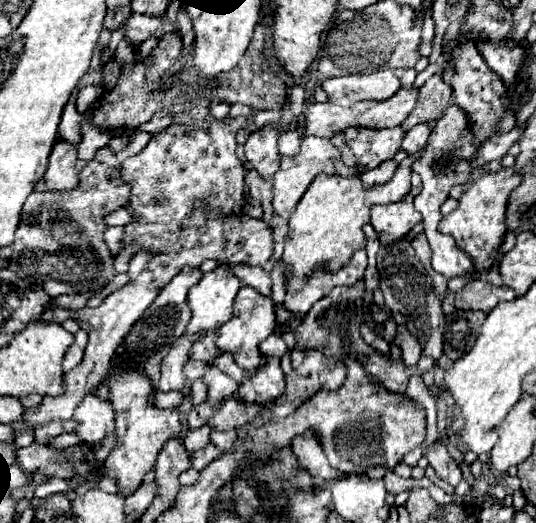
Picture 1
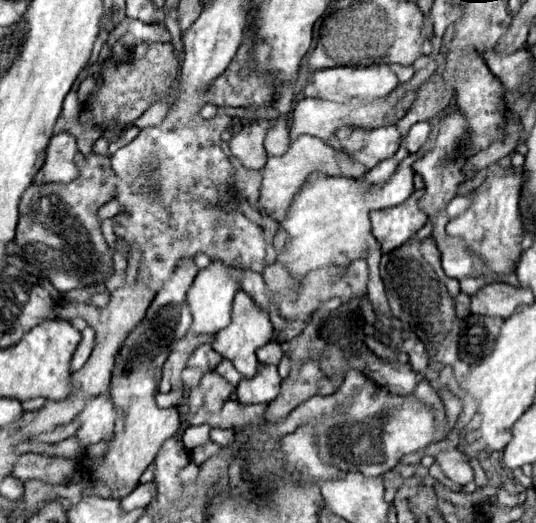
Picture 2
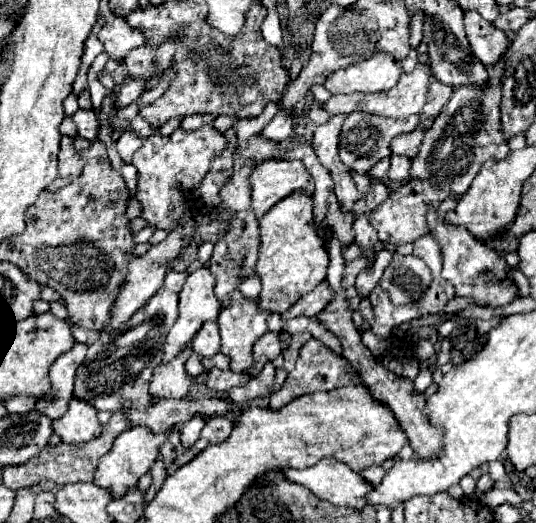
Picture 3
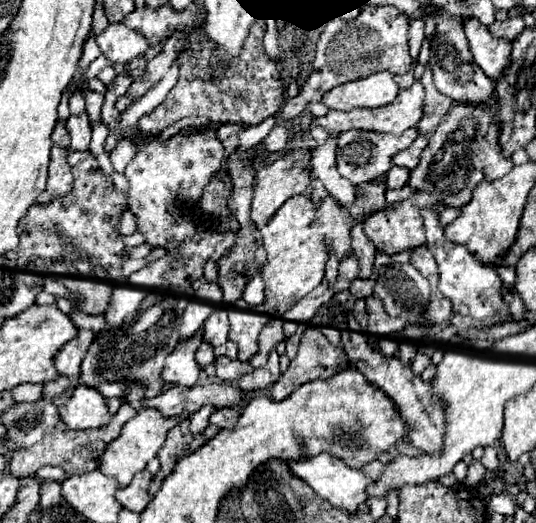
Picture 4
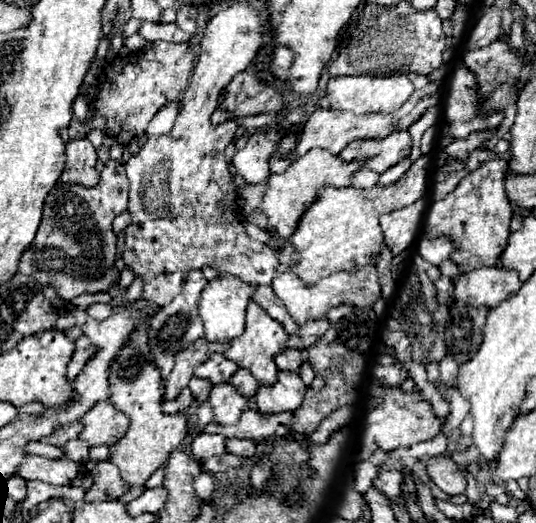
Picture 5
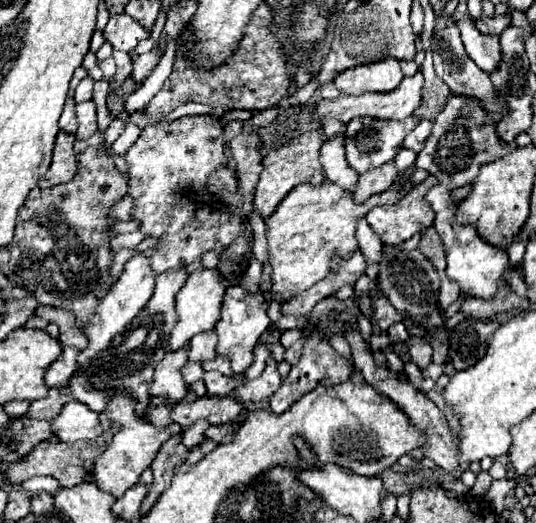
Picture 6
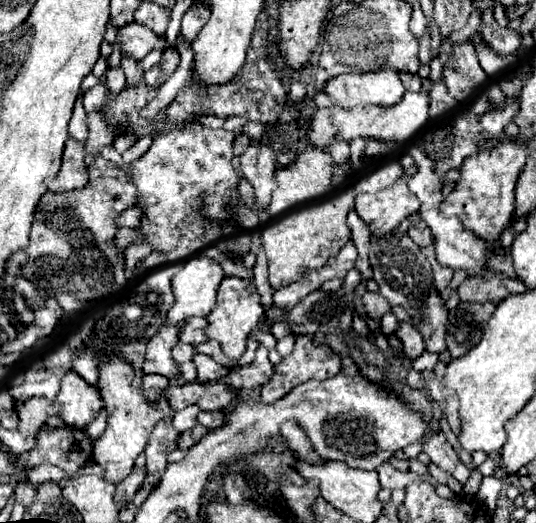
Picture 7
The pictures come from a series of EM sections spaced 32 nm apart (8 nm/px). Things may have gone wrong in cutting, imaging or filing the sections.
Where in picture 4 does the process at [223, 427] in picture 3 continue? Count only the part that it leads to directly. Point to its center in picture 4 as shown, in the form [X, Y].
[223, 420]

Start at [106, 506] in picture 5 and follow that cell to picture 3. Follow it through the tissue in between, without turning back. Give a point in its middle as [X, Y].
[86, 504]

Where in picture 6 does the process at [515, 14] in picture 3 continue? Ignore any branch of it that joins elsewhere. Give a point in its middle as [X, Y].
[495, 26]

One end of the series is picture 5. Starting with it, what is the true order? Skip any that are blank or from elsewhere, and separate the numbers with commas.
5, 2, 1, 7, 6, 4, 3

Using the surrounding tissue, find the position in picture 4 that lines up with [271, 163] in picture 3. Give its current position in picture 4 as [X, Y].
[268, 172]

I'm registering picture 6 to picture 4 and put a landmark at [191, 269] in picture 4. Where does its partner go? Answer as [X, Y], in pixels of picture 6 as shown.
[186, 253]

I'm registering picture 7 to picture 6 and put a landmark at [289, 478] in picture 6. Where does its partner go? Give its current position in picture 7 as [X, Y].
[280, 466]

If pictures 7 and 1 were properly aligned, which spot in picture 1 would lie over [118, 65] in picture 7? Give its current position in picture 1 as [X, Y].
[114, 60]

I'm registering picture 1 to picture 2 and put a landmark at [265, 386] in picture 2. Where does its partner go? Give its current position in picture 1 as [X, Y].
[269, 382]

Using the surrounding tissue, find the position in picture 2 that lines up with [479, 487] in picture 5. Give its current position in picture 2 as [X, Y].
[487, 474]

